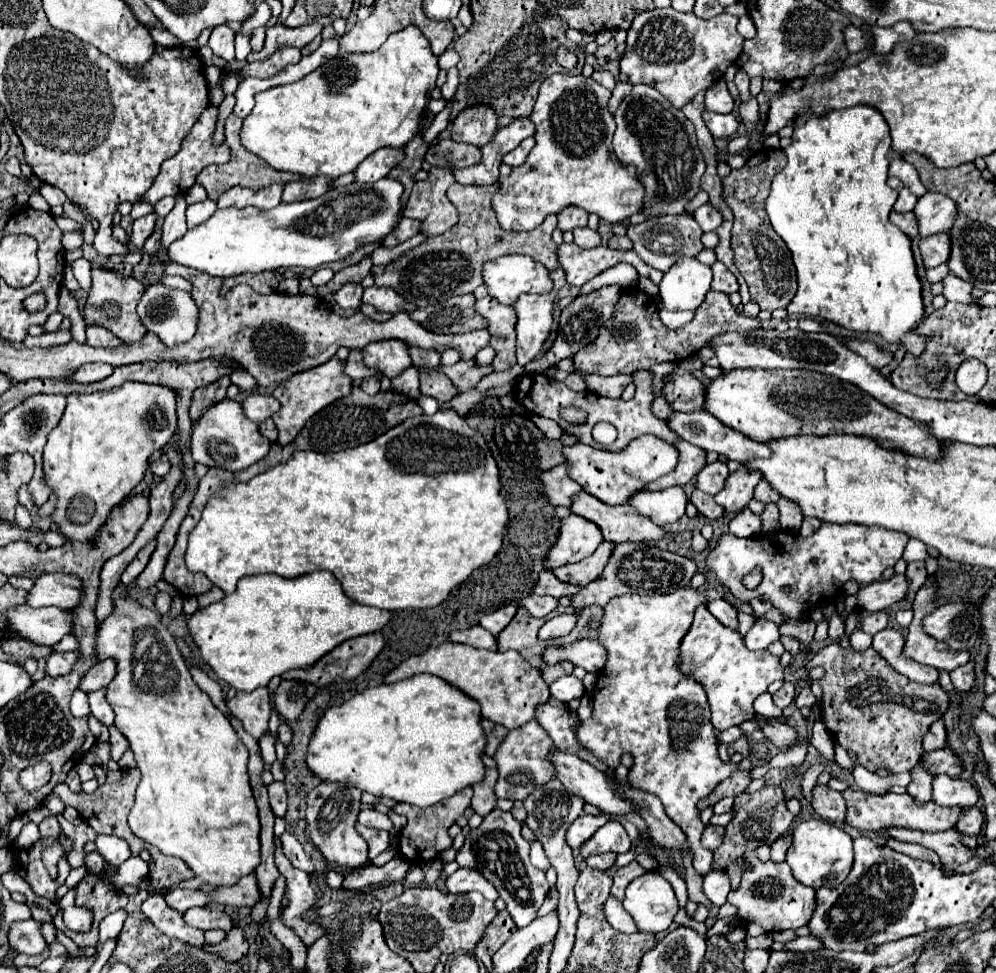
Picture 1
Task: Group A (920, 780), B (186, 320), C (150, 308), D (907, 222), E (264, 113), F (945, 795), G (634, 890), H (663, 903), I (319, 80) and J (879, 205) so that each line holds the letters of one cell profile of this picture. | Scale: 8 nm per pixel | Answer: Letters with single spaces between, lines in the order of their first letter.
A
B C
D
E I
F
G H
J

